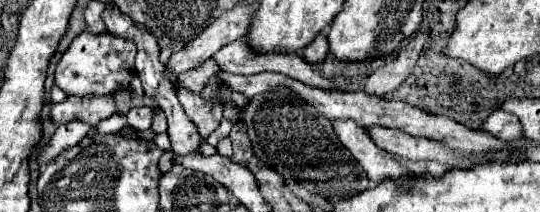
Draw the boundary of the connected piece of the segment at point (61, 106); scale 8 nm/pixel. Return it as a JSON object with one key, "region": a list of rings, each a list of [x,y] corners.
{"region":[[[67,97],[65,101],[51,105],[51,121],[55,125],[65,125],[75,119],[95,127],[115,111],[117,107],[111,97]]]}

